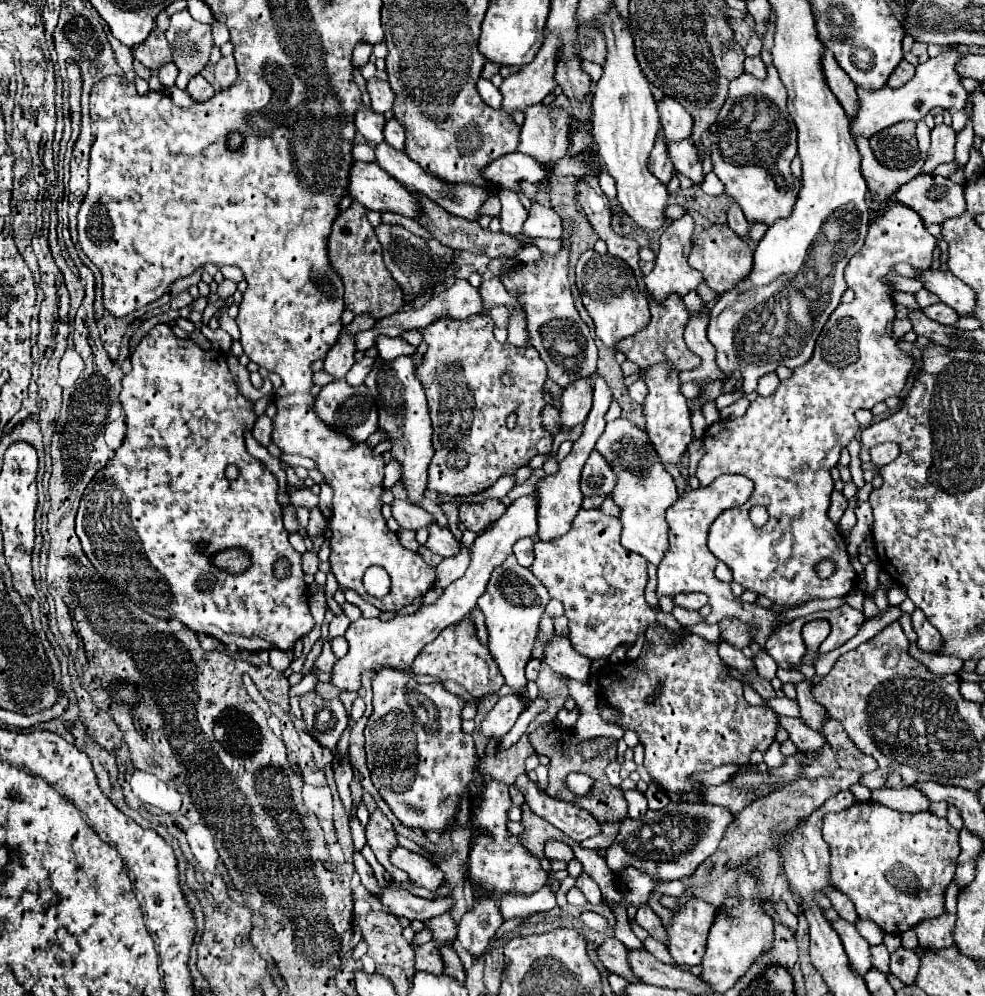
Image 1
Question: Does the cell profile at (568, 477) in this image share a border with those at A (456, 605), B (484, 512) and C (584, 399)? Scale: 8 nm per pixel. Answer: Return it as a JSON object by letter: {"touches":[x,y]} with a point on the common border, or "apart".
{"A":{"touches":[537,513]},"B":"apart","C":{"touches":[591,401]}}

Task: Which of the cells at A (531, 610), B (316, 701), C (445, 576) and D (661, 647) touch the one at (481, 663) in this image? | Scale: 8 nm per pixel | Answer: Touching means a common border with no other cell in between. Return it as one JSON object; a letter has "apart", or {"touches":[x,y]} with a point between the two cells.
{"A":{"touches":[496,664]},"B":"apart","C":"apart","D":"apart"}

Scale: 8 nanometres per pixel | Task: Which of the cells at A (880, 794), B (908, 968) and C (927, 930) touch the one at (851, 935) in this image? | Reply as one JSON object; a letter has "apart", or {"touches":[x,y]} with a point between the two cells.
{"A":"apart","B":"apart","C":"apart"}

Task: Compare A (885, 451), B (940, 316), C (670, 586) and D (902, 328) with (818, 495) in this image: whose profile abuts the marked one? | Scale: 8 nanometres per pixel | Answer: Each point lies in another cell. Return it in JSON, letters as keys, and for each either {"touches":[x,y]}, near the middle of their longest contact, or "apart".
{"A":"apart","B":"apart","C":{"touches":[726,509]},"D":{"touches":[890,331]}}

